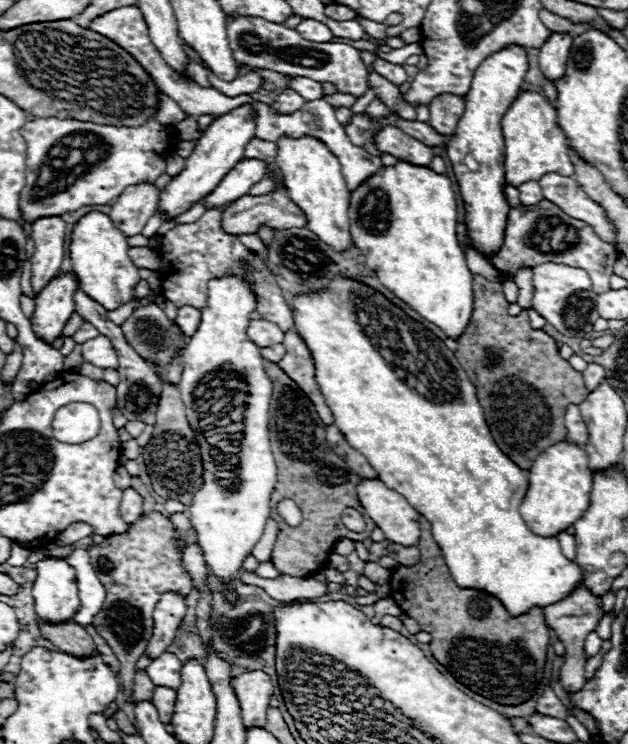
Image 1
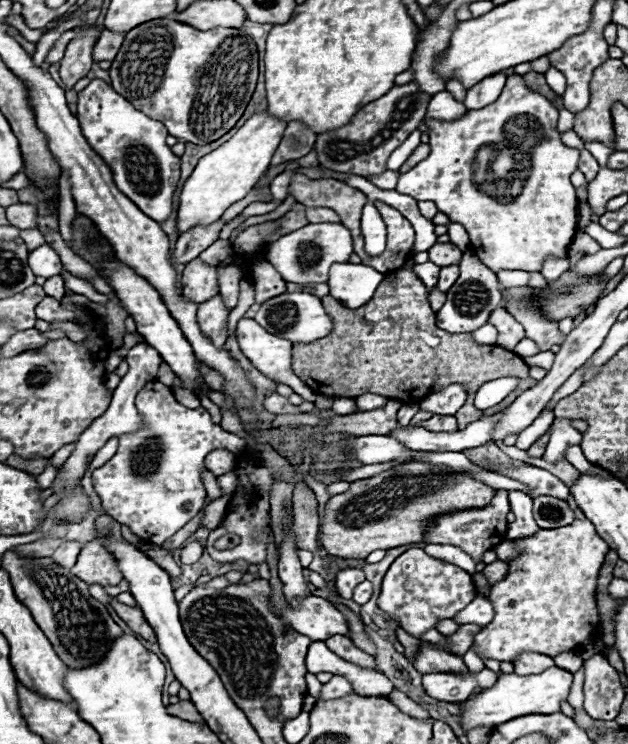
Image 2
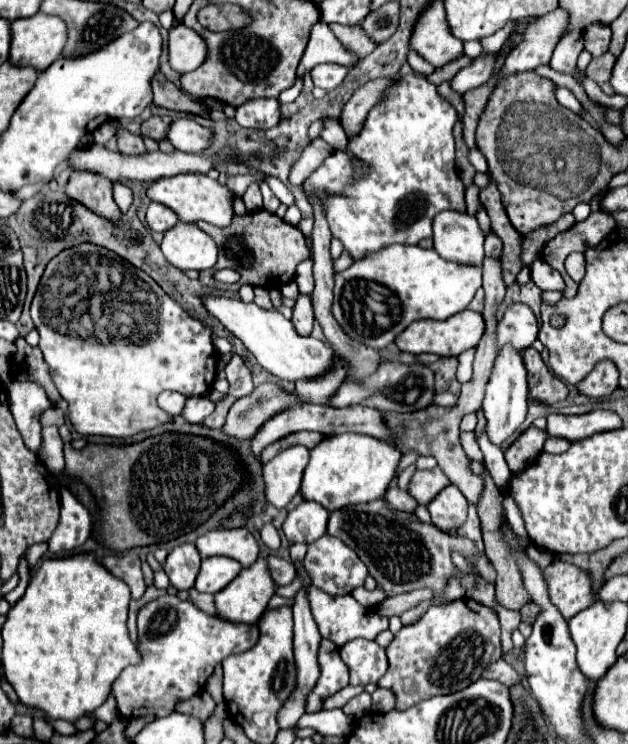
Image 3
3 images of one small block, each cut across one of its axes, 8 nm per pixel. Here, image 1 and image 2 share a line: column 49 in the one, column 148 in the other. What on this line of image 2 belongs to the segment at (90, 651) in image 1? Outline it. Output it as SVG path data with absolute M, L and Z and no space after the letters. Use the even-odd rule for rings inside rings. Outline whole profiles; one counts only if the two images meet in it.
M112 598L112 608L116 610L116 614L136 632L136 634L140 634L142 638L146 638L146 640L150 640L150 642L156 642L156 634L154 634L154 630L152 630L152 626L144 620L144 614L140 612L140 608L130 608L130 606L126 606L126 604L120 604L116 598Z

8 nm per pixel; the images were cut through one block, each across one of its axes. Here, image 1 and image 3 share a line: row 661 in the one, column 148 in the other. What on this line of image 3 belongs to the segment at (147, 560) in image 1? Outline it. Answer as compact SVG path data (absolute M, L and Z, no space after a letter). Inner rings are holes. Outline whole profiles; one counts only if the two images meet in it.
M152 116L142 122L142 136L148 136L148 138L160 142L166 138L170 124L172 124L170 116Z

